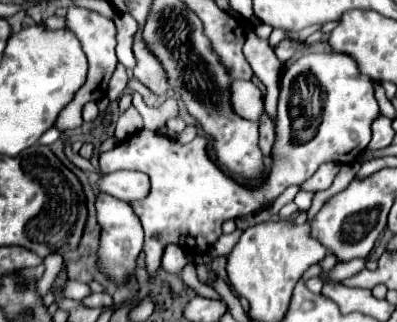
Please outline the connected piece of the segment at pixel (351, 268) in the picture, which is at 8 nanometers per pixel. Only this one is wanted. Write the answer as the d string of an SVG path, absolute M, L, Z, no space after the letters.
M359 258L359 260L351 260L347 264L337 264L333 268L333 272L325 272L327 278L333 278L333 280L345 280L345 278L351 278L355 276L357 272L361 272L365 268L365 260Z

